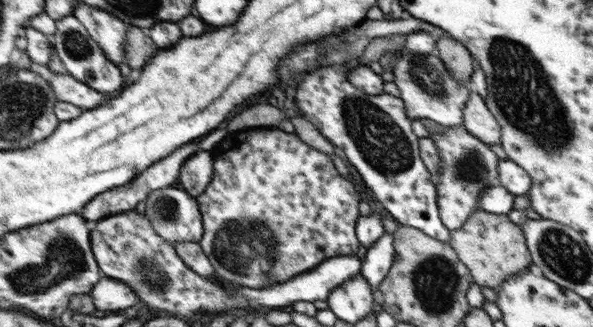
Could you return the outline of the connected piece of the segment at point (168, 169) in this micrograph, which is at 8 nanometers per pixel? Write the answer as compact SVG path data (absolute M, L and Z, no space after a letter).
M217 130L217 132L209 134L209 136L207 136L201 144L187 144L185 146L181 146L181 148L175 150L174 153L167 155L167 157L163 158L163 160L155 162L154 165L150 166L150 169L145 170L142 174L139 174L138 177L136 177L131 183L115 187L111 190L107 190L106 193L99 194L99 196L95 197L89 205L81 210L83 218L87 218L87 220L94 225L104 218L109 218L110 216L137 208L137 204L149 198L149 195L152 192L173 186L177 180L180 180L180 175L185 162L187 162L191 156L197 154L197 152L201 152L201 150L211 150L213 146L217 146L217 144L223 140L223 136L225 136L225 134L227 134L227 130Z

